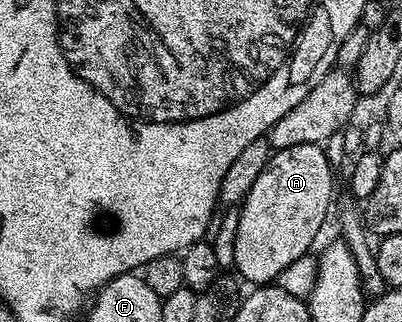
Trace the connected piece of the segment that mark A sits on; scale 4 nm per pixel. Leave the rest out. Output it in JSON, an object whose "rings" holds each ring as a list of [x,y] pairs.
{"rings":[[[317,144],[289,146],[272,151],[269,162],[253,190],[244,198],[239,212],[239,225],[235,228],[235,268],[251,283],[251,286],[267,286],[275,282],[281,272],[297,258],[312,251],[311,243],[319,236],[327,211],[331,208],[331,168],[332,161],[327,159],[324,149]]]}

